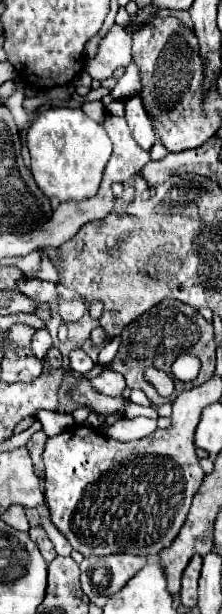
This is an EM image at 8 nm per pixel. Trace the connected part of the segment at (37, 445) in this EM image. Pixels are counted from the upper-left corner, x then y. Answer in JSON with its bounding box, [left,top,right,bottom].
[27,431,47,477]

